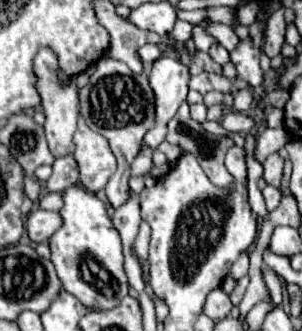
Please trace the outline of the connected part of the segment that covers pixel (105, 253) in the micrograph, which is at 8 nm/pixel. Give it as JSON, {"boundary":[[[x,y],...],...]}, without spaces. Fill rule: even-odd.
{"boundary":[[[75,184],[75,186],[69,186],[63,190],[63,208],[59,210],[59,216],[63,218],[63,224],[49,238],[49,248],[51,248],[51,262],[57,268],[57,276],[63,284],[63,288],[89,308],[107,310],[107,308],[117,306],[119,300],[123,296],[127,296],[127,276],[123,270],[121,238],[107,214],[105,202],[101,198],[97,198],[97,194]],[[81,258],[83,258],[83,266],[79,262]],[[103,268],[113,278],[113,286],[111,286],[111,282],[107,282],[111,278],[107,278],[107,274],[103,274]],[[101,290],[111,290],[111,294],[105,294]]]}

